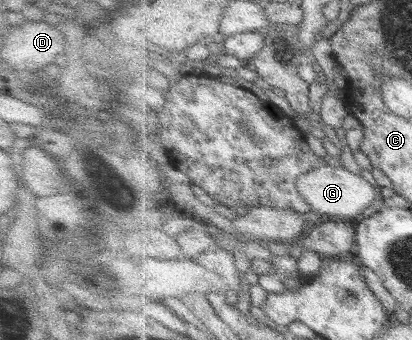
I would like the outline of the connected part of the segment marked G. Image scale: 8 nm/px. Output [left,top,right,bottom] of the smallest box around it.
[298,166,378,221]

